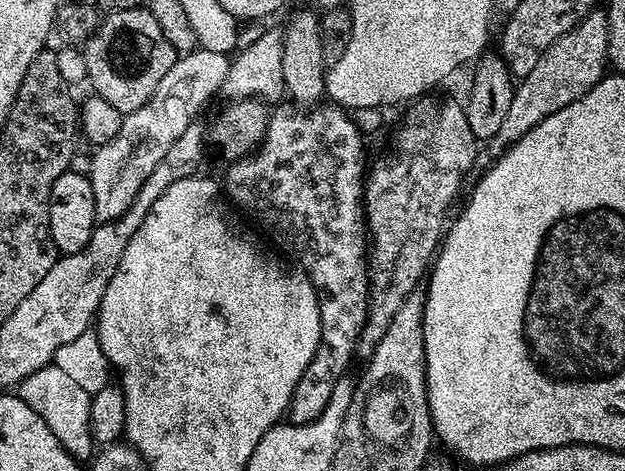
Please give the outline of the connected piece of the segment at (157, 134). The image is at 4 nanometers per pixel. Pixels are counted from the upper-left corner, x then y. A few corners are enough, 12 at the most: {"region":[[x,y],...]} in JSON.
{"region":[[179,55],[152,98],[93,149],[99,221],[120,218],[231,57]]}

